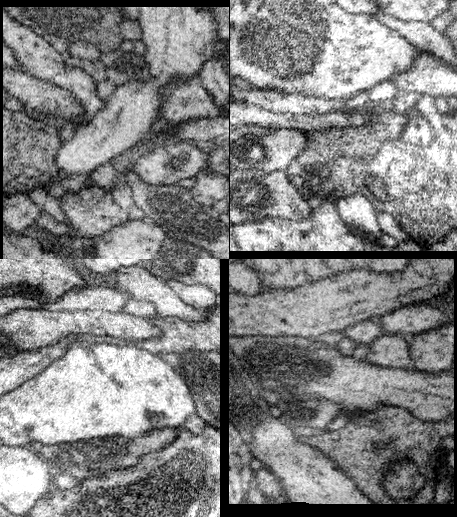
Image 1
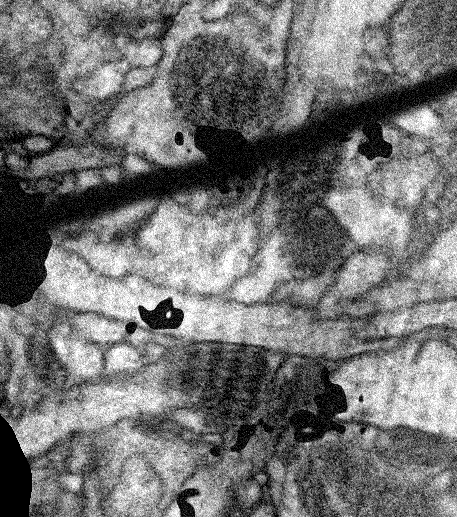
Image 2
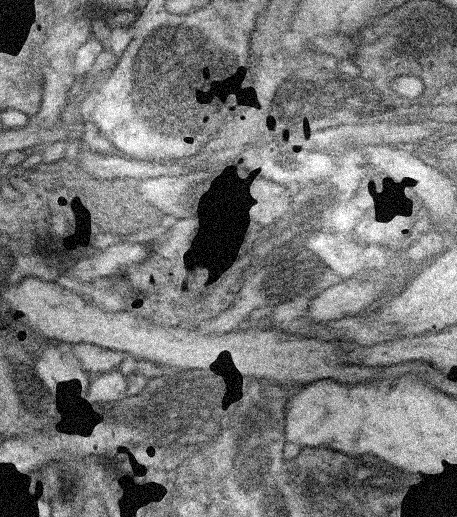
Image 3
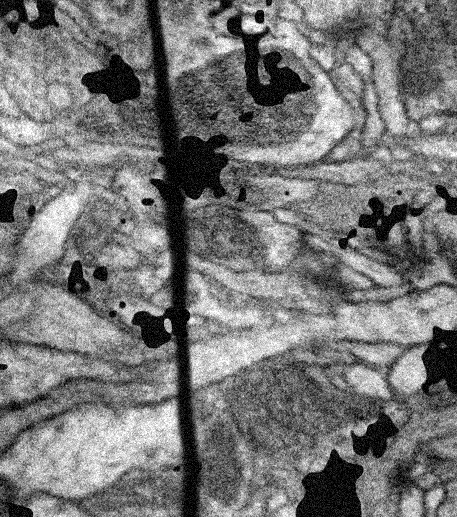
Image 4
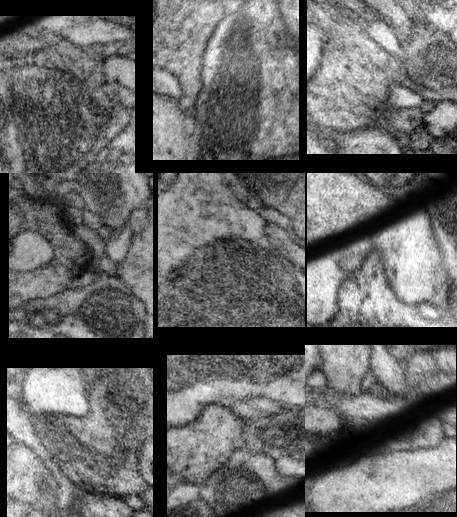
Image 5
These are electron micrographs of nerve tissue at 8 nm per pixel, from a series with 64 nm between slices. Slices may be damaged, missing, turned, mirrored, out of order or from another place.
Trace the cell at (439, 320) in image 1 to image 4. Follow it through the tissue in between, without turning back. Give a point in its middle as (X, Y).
(382, 355)

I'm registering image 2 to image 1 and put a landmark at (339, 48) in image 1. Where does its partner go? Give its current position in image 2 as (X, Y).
(170, 118)

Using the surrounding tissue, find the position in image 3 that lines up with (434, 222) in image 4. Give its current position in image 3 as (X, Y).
(19, 212)

